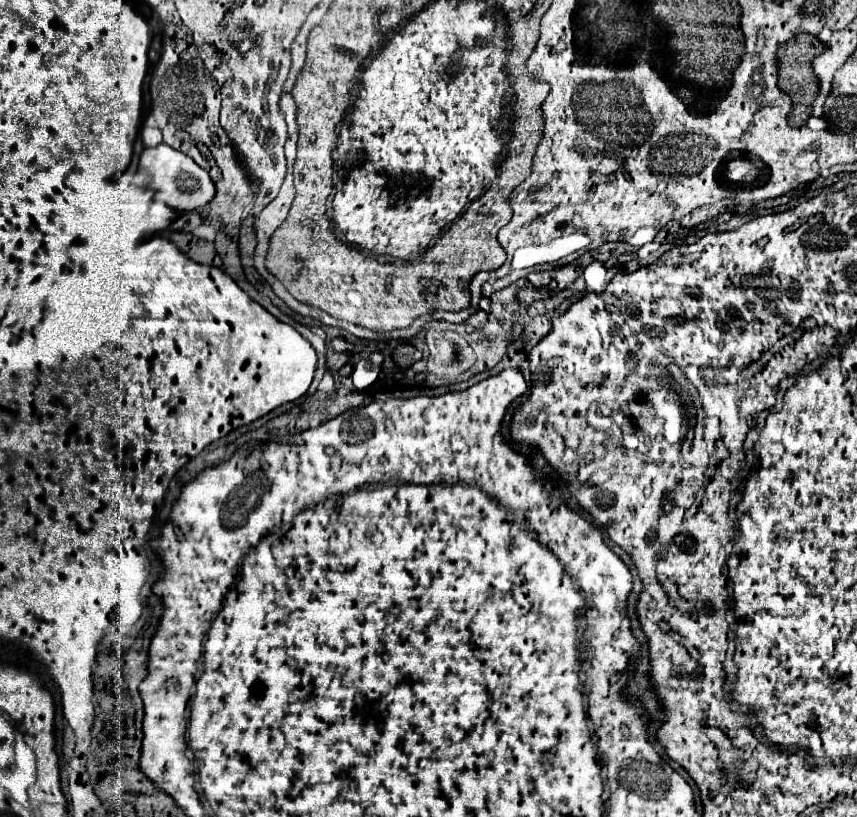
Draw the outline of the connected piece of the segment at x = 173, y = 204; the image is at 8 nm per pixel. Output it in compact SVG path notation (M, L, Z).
M161 143L155 149L145 149L141 153L139 171L145 173L147 187L155 191L155 201L161 201L175 211L181 211L181 213L201 211L215 197L215 185L213 185L209 173L205 169L201 169L197 163L193 163L193 159L189 159L187 155L183 155L179 151L173 151L165 143Z

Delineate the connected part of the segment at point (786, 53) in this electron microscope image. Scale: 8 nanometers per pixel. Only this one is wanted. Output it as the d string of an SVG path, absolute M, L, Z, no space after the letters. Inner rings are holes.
M799 33L795 35L793 39L789 39L787 43L783 43L777 51L777 73L779 73L779 79L777 79L777 87L787 93L793 101L791 105L791 113L787 115L787 123L791 127L803 127L805 121L809 119L811 115L811 103L813 103L813 97L817 95L819 91L819 83L813 75L813 69L811 69L811 61L813 57L817 57L821 51L825 49L823 43L817 41L815 35L809 35L809 33Z

